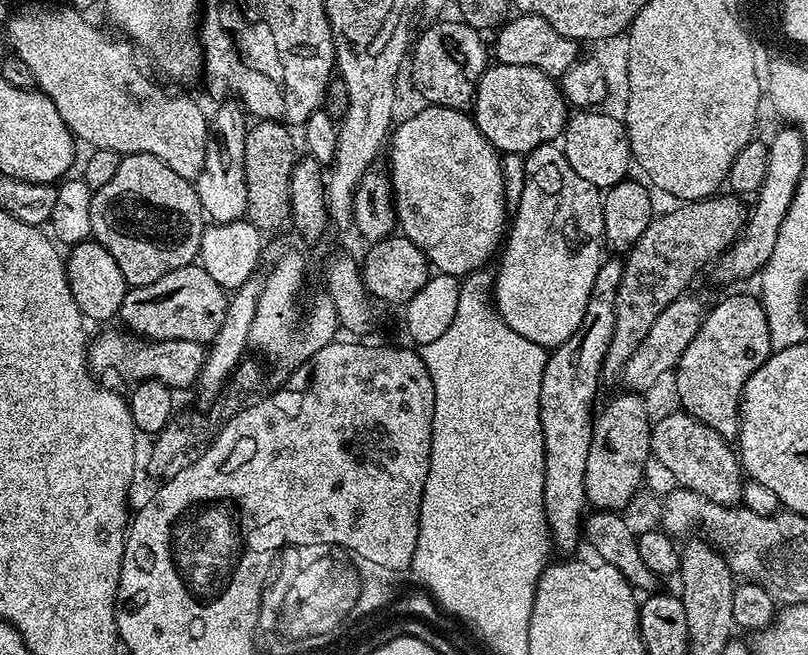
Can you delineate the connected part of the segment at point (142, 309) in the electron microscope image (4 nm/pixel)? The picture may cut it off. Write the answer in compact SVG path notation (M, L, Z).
M193 262L182 266L178 270L170 270L170 274L162 274L158 282L150 282L146 286L137 288L129 287L128 292L122 298L120 307L119 323L129 333L150 340L189 340L207 345L222 330L222 318L226 318L226 306L228 305L229 293L199 263Z

